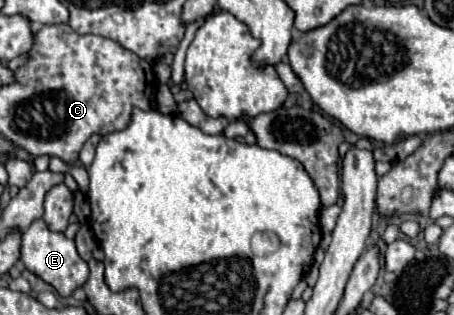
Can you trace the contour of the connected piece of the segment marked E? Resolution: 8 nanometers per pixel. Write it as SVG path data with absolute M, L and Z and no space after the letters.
M37 219L21 233L21 261L23 265L41 277L45 283L53 285L61 297L69 297L77 287L81 287L89 277L87 263L79 257L75 241L67 239L63 233L53 233L43 219Z

